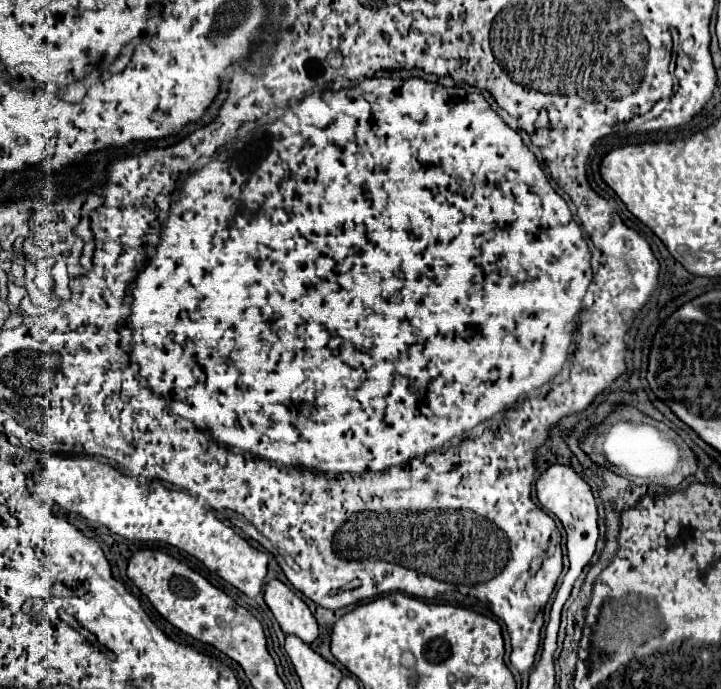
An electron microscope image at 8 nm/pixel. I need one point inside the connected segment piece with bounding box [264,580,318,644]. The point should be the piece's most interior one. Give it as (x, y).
(294, 617)

